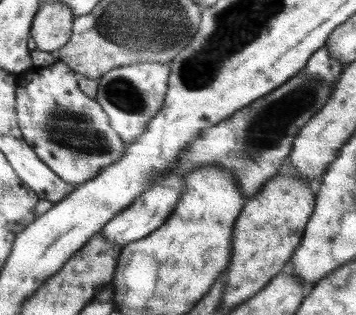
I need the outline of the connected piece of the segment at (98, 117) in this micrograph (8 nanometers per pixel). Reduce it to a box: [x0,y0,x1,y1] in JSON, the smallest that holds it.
[16,60,126,184]

